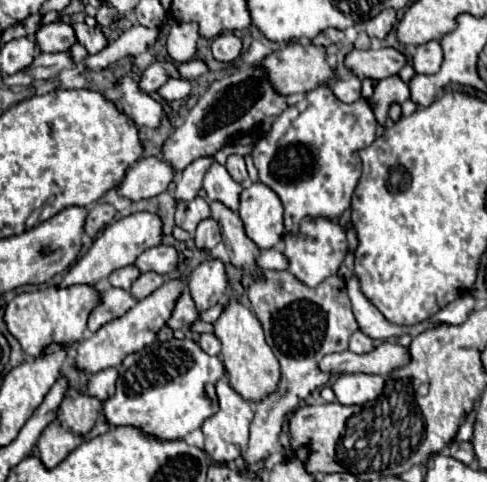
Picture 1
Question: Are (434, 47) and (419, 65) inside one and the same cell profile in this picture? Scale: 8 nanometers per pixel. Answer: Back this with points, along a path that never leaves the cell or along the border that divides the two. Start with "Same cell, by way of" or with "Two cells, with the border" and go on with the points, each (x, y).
Same cell, by way of (429, 55)

